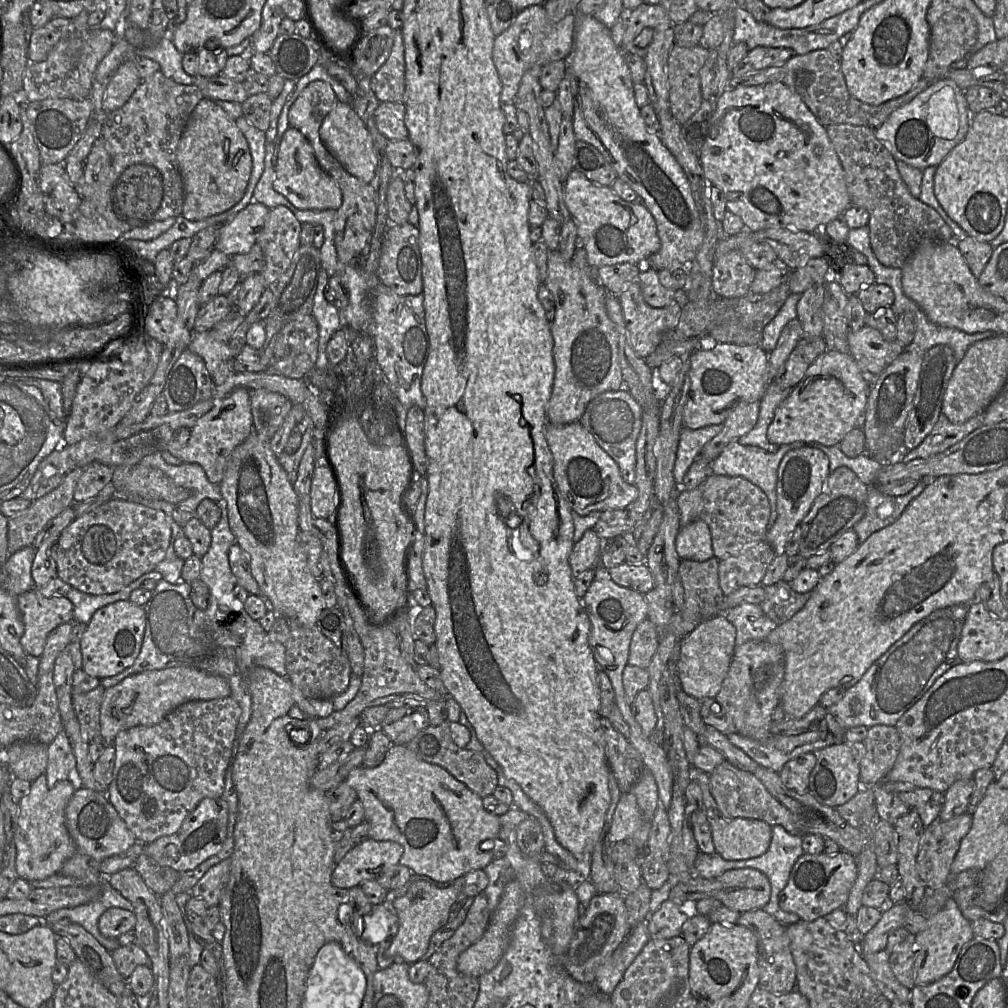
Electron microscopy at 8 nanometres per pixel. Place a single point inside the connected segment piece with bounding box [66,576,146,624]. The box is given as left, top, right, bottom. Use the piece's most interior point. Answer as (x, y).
(85, 605)

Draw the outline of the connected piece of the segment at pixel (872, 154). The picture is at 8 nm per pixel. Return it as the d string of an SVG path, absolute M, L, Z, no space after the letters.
M851 124L826 127L828 137L845 173L851 205L865 208L869 213L869 239L878 261L892 268L902 268L923 239L955 242L951 228L931 206L909 192L891 152L874 135L874 129Z

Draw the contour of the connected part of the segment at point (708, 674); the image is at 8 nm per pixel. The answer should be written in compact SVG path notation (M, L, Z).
M724 613L701 622L681 641L678 672L683 691L698 699L715 699L729 671L736 648L736 628Z

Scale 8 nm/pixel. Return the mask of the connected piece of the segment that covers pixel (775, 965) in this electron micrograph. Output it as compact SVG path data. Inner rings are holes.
M764 909L741 913L737 923L750 928L758 939L758 986L774 994L784 994L795 989L796 965L790 948L790 939L786 925L778 921Z

